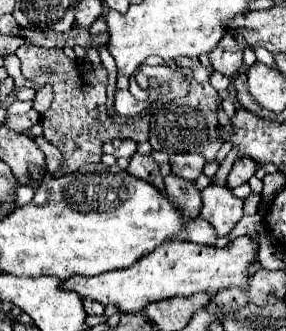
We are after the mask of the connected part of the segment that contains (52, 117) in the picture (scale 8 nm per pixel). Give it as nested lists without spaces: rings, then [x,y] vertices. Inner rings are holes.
[[[20,46],[16,56],[22,62],[22,74],[28,82],[32,82],[34,90],[44,88],[50,82],[54,90],[52,104],[46,112],[42,112],[40,124],[44,128],[44,138],[54,144],[62,152],[60,170],[52,176],[60,178],[60,174],[76,172],[84,164],[96,164],[102,158],[104,142],[113,139],[132,139],[137,144],[148,140],[148,118],[138,118],[130,124],[116,124],[106,114],[106,86],[108,72],[102,64],[72,60],[60,48],[38,48],[38,46]],[[40,66],[52,68],[52,74],[42,74]]]

